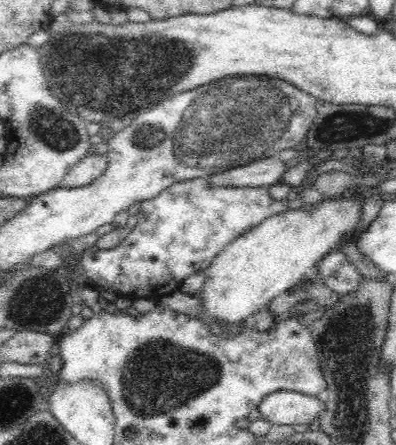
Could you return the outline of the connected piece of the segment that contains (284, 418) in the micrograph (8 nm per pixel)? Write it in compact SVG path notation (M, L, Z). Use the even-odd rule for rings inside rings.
M282 390L262 397L256 408L271 425L308 425L325 409L325 402L316 396Z

